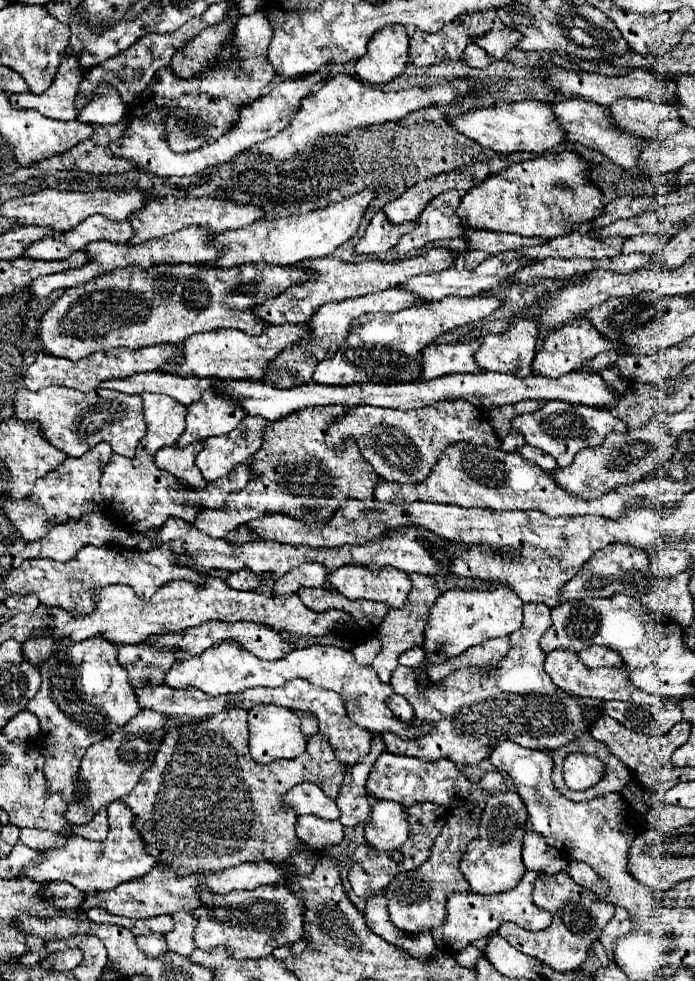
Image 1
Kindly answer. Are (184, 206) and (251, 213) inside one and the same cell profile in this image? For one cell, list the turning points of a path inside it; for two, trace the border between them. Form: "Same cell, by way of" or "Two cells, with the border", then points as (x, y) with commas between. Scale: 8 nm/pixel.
Same cell, by way of (186, 210), (203, 214), (217, 224)

